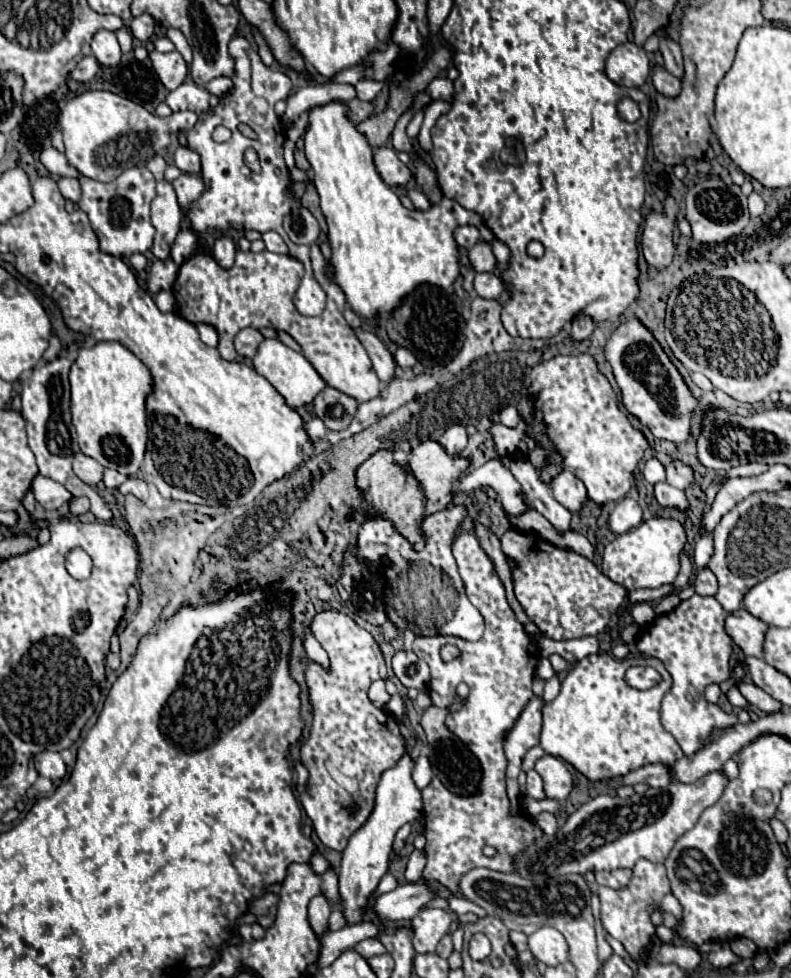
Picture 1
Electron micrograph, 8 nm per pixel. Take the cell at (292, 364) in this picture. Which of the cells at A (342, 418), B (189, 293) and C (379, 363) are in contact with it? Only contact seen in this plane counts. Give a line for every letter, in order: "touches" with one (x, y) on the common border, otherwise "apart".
A: touches (317, 394)
B: touches (314, 369)
C: apart

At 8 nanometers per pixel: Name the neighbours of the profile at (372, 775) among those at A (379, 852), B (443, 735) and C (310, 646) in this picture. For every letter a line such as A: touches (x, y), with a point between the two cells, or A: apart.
A: touches (377, 784)
B: apart
C: touches (323, 649)

